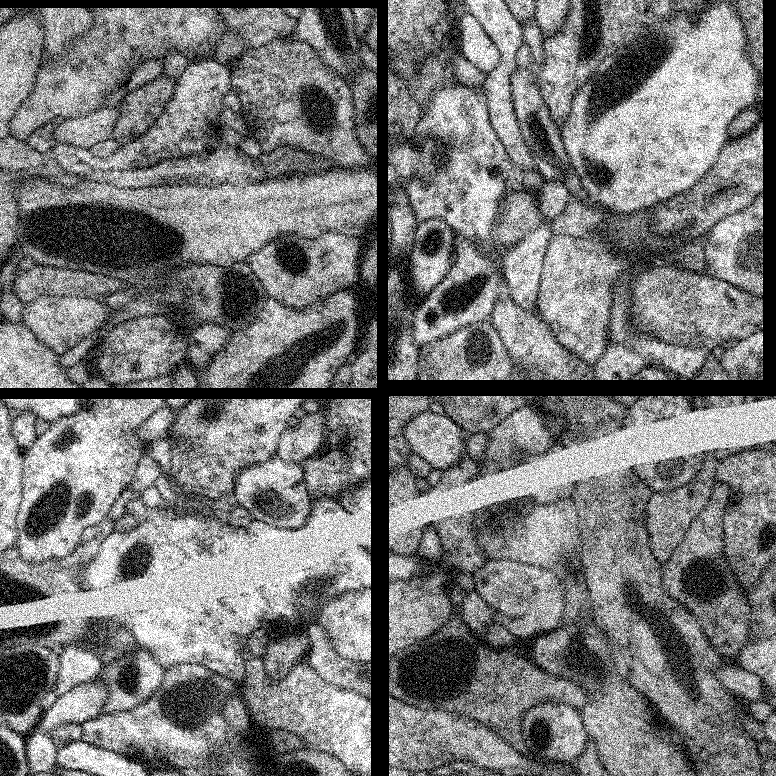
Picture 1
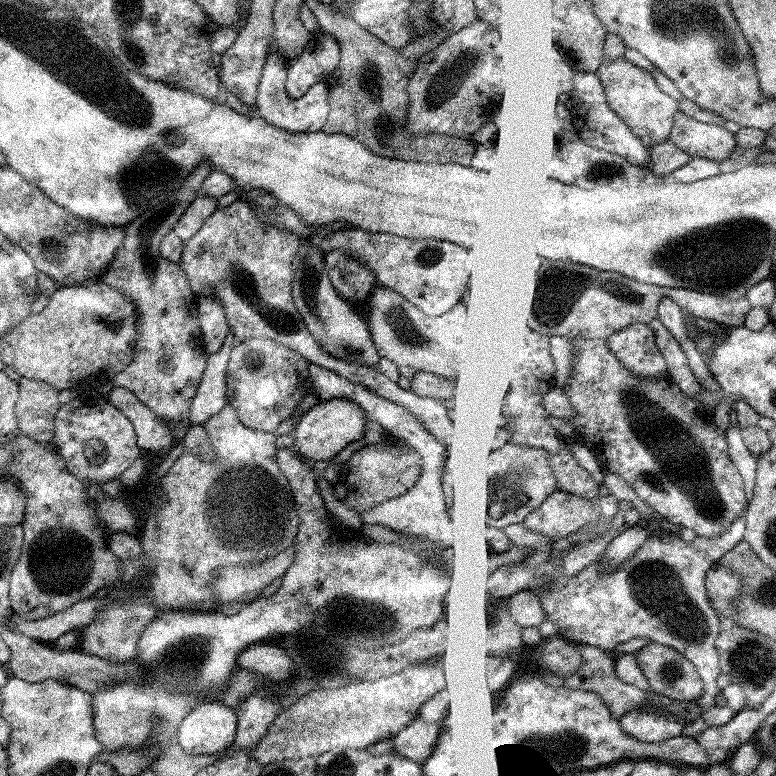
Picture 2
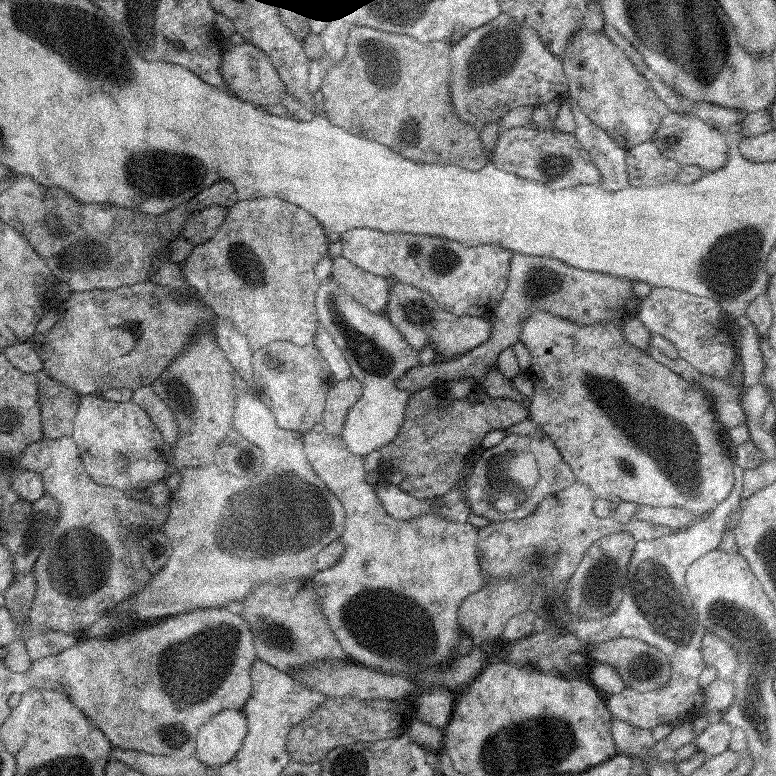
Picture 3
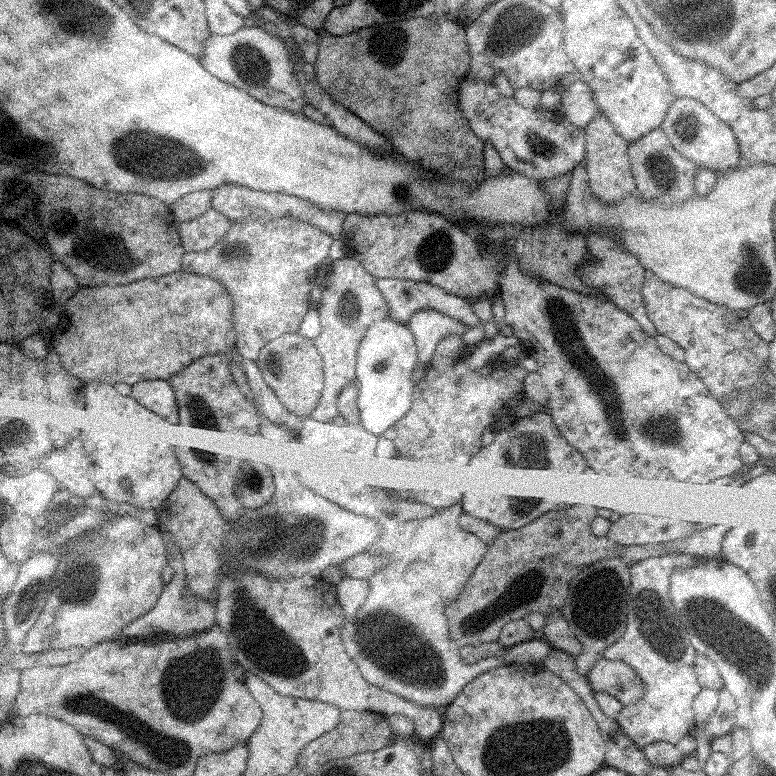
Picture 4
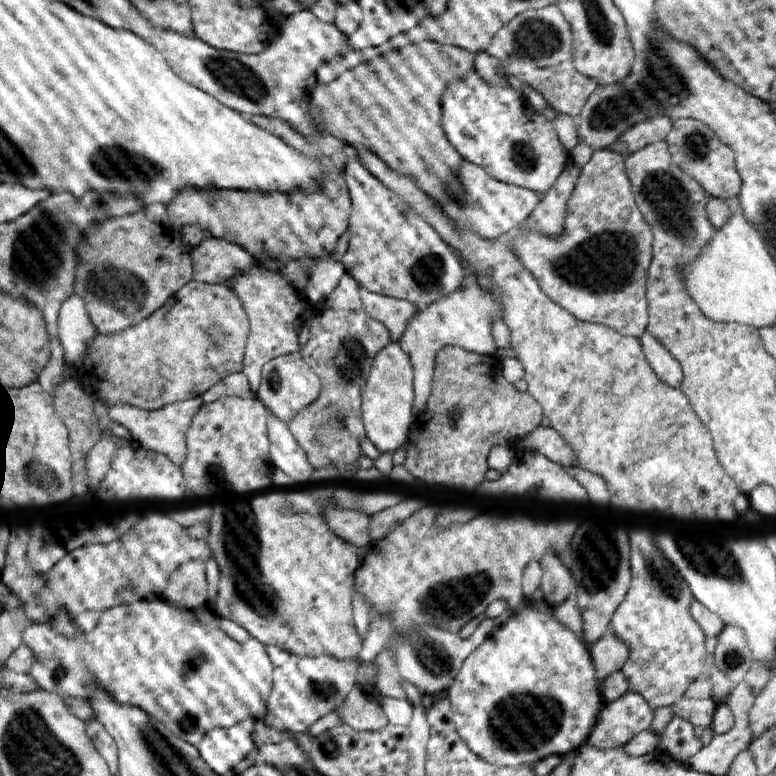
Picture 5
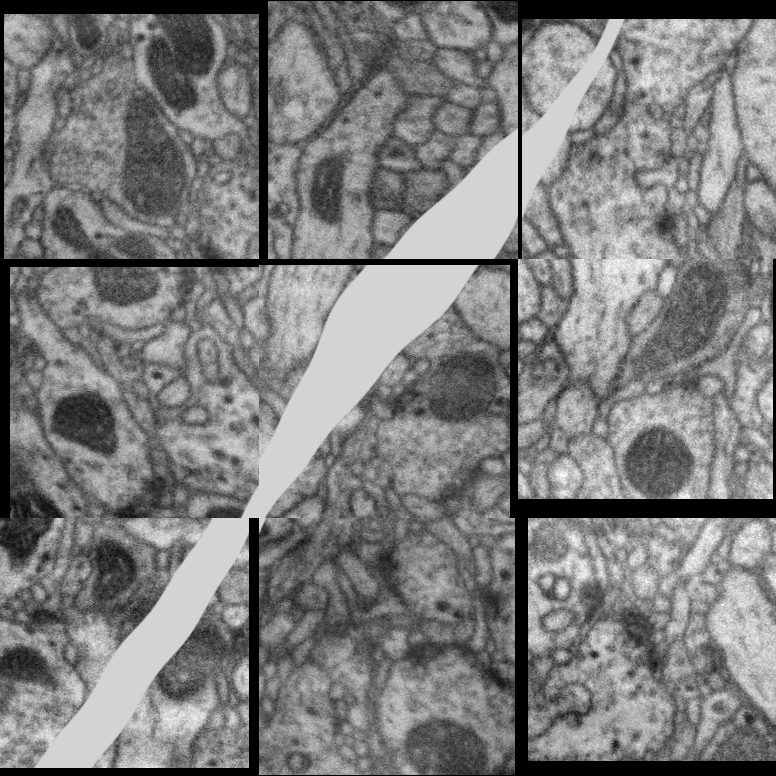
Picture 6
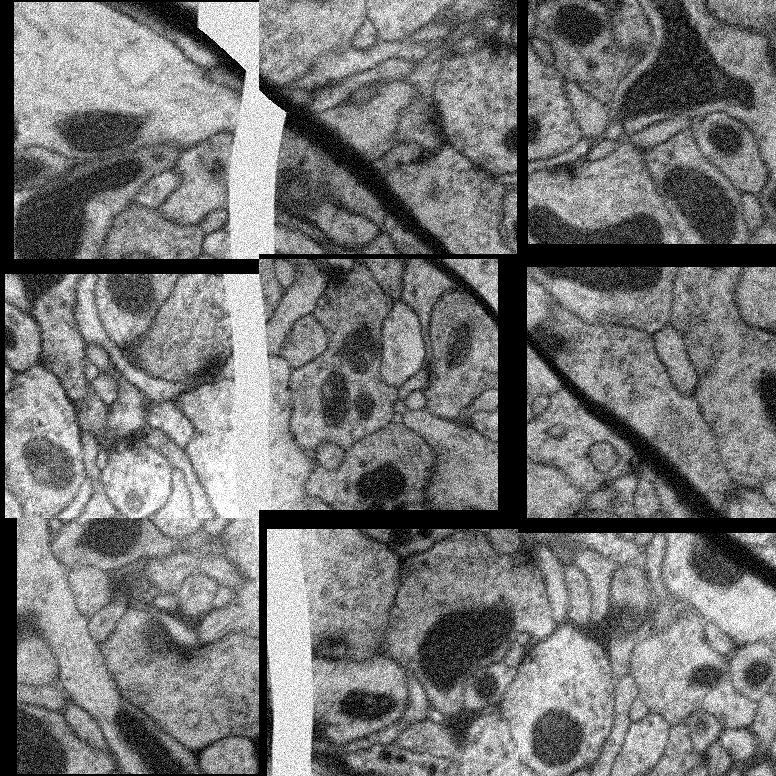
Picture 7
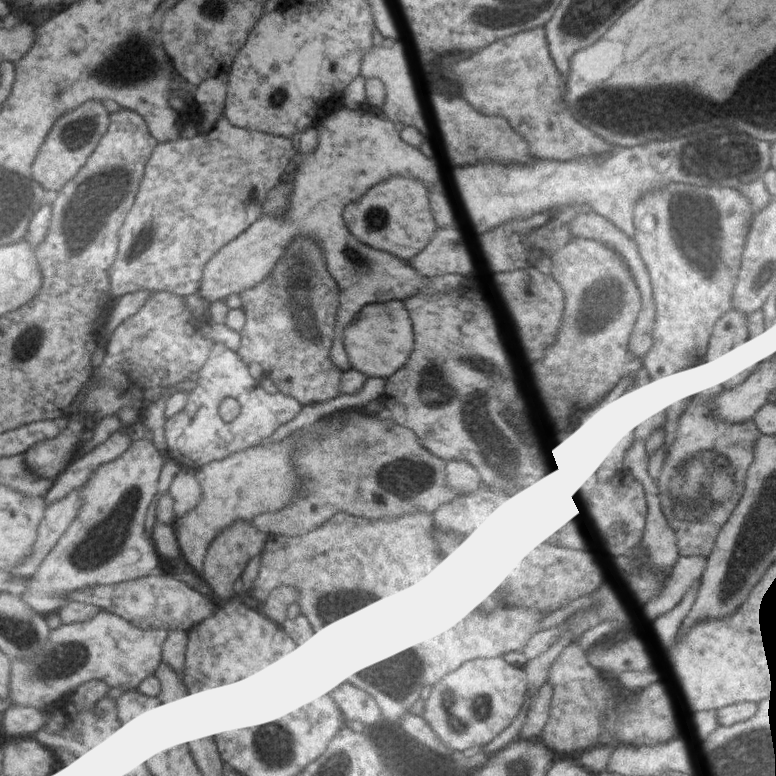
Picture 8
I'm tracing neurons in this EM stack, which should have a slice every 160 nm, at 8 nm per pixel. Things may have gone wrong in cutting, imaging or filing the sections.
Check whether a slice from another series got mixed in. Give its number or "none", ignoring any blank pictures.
6

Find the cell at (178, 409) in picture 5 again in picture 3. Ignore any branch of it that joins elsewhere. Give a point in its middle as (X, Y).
(146, 397)

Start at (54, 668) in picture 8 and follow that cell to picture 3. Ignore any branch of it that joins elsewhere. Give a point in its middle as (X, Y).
(657, 609)

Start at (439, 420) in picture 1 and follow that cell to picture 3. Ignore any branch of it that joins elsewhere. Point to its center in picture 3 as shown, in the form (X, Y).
(379, 355)

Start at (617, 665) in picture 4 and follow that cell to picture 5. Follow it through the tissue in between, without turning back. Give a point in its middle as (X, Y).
(609, 656)

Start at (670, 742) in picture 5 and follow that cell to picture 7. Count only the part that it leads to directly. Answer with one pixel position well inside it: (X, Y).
(703, 729)

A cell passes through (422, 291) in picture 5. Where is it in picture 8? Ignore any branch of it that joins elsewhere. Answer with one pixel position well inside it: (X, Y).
(390, 218)

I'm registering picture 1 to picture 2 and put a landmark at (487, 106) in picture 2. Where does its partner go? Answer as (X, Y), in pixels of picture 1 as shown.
(251, 109)

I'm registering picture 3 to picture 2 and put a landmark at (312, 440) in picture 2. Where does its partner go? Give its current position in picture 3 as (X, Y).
(340, 442)

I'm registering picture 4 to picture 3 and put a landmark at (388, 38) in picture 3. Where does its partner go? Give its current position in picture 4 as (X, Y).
(389, 27)

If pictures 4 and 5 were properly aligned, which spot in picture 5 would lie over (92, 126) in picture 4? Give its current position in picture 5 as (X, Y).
(90, 148)

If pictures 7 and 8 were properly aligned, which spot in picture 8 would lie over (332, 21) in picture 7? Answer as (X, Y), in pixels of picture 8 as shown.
(420, 1)

